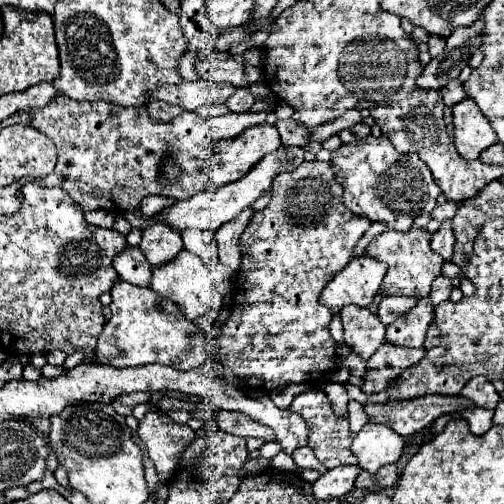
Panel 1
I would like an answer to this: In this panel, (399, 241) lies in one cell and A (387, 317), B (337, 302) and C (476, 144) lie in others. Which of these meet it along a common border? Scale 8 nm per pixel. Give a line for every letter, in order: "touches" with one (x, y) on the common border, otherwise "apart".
A: touches (401, 295)
B: touches (382, 262)
C: apart

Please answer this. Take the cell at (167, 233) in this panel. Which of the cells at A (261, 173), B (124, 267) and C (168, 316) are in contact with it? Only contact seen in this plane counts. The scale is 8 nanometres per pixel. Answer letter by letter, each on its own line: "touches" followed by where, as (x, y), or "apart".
A: touches (169, 226)
B: touches (144, 257)
C: apart

